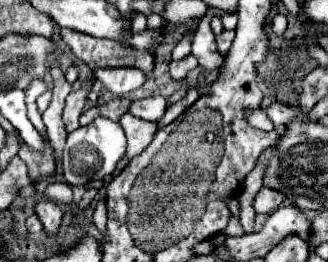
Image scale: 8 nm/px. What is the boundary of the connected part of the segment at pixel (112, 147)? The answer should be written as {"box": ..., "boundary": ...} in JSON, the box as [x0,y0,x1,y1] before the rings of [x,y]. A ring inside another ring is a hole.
{"box":[62,118,126,186],"boundary":[[[96,118],[88,126],[80,126],[78,130],[70,132],[62,152],[66,182],[74,186],[86,186],[92,180],[102,180],[116,168],[118,160],[122,160],[124,146],[126,146],[124,130],[120,128],[118,122],[108,118]]]}

